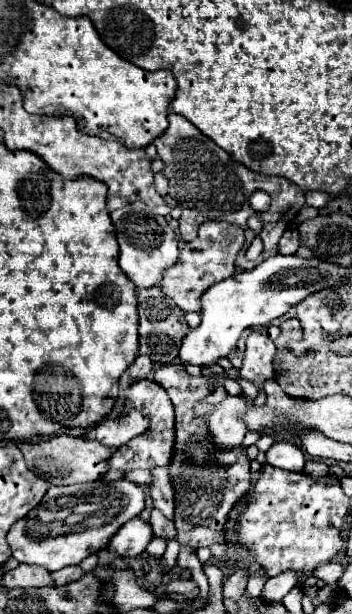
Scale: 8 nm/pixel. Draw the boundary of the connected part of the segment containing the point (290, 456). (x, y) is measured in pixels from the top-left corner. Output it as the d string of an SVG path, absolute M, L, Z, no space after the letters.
M281 439L271 445L267 451L267 463L279 469L289 469L289 471L301 471L305 465L305 453L299 445L293 441Z

